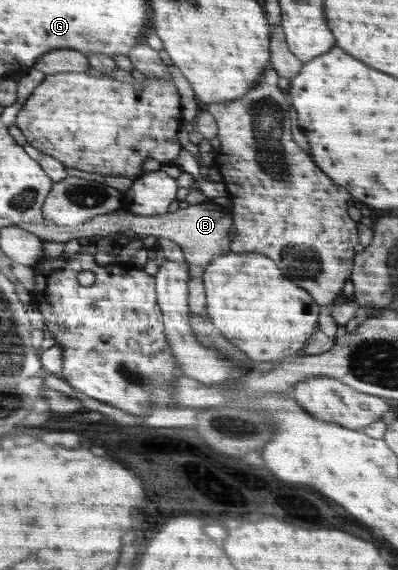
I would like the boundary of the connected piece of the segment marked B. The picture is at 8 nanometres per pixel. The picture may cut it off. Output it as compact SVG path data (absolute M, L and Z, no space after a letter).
M214 201L202 202L189 205L187 208L180 208L177 212L156 216L144 216L135 211L133 207L125 206L121 210L111 211L91 219L87 223L78 226L59 226L55 223L37 221L33 223L19 223L17 226L39 235L44 240L67 243L73 239L87 237L92 241L99 237L112 237L120 234L125 229L133 229L139 236L148 240L151 235L159 239L167 237L177 241L183 246L184 260L187 265L199 265L205 267L212 263L220 255L229 253L231 250L233 217L231 210L216 204Z

